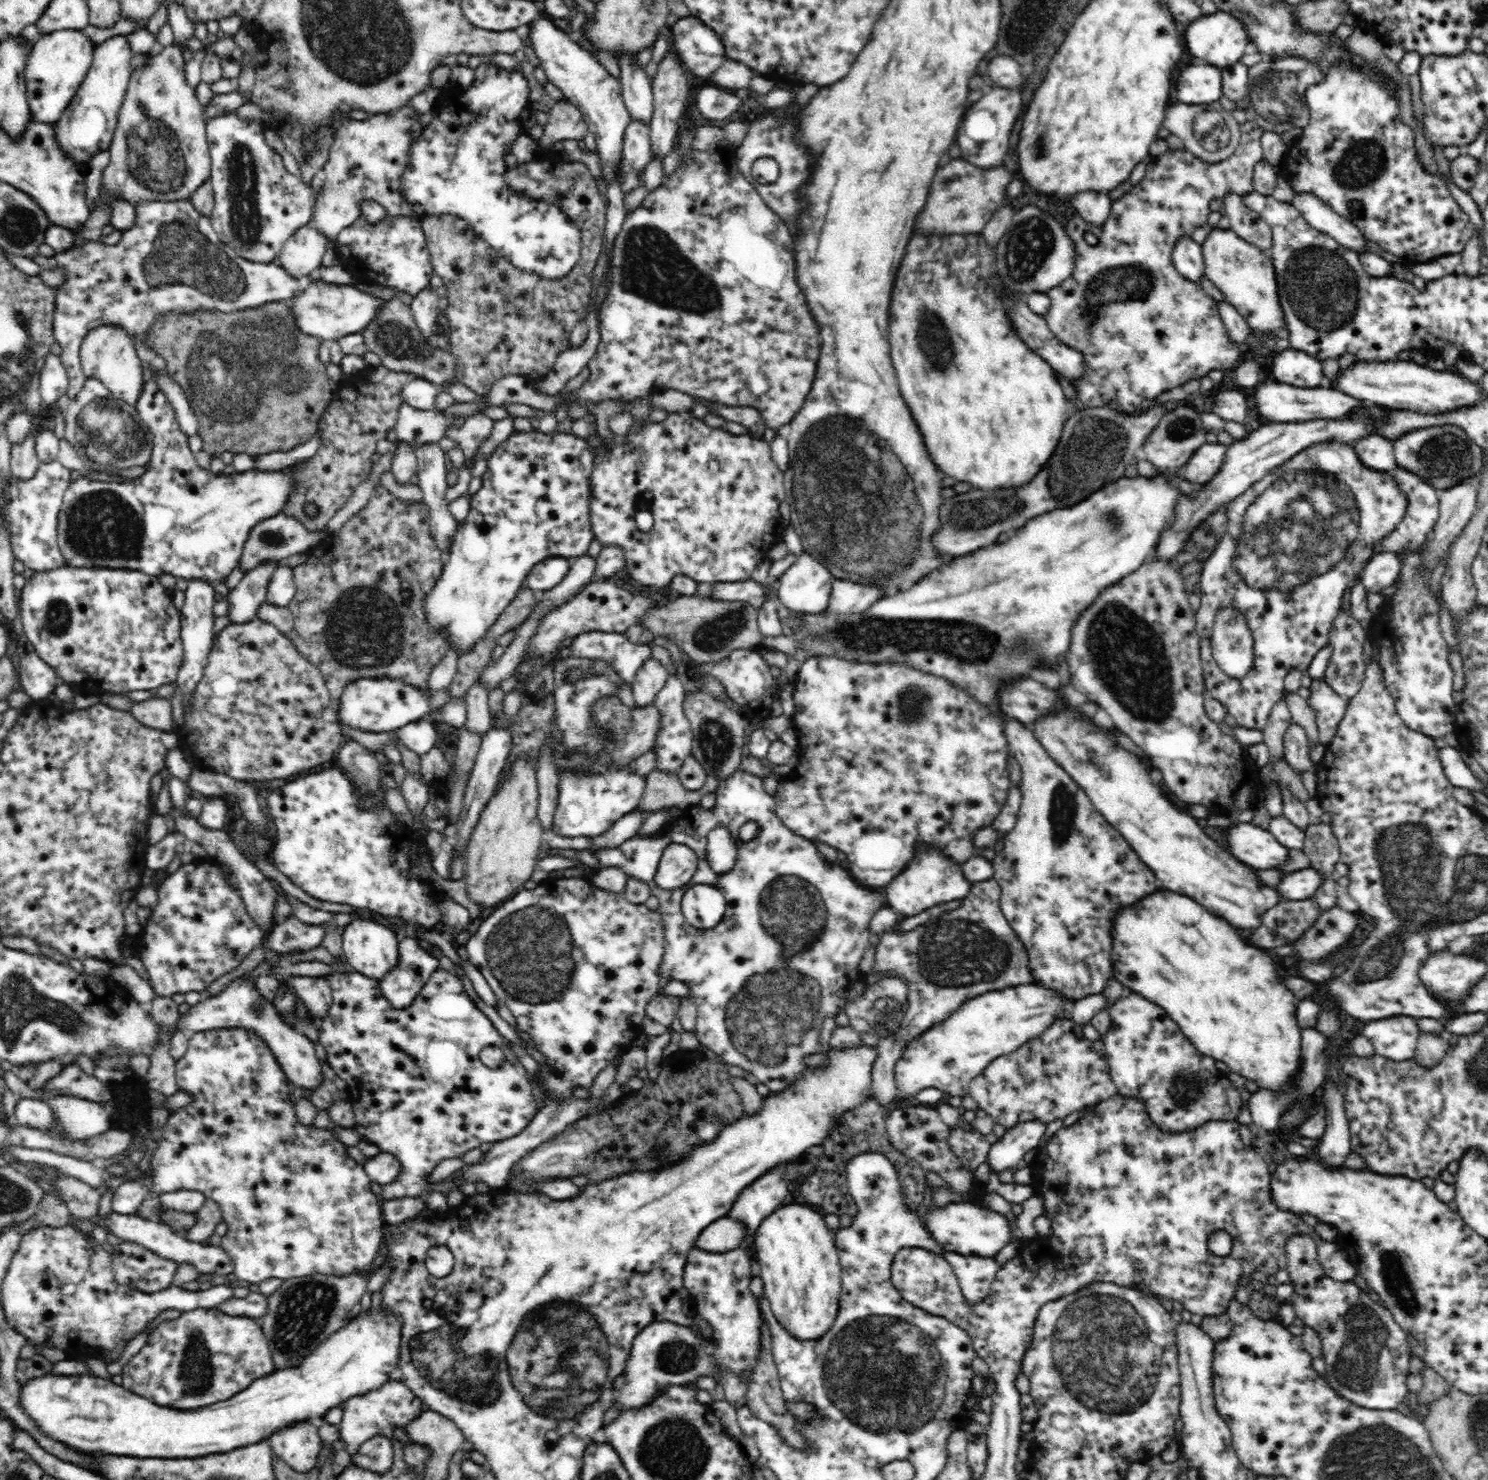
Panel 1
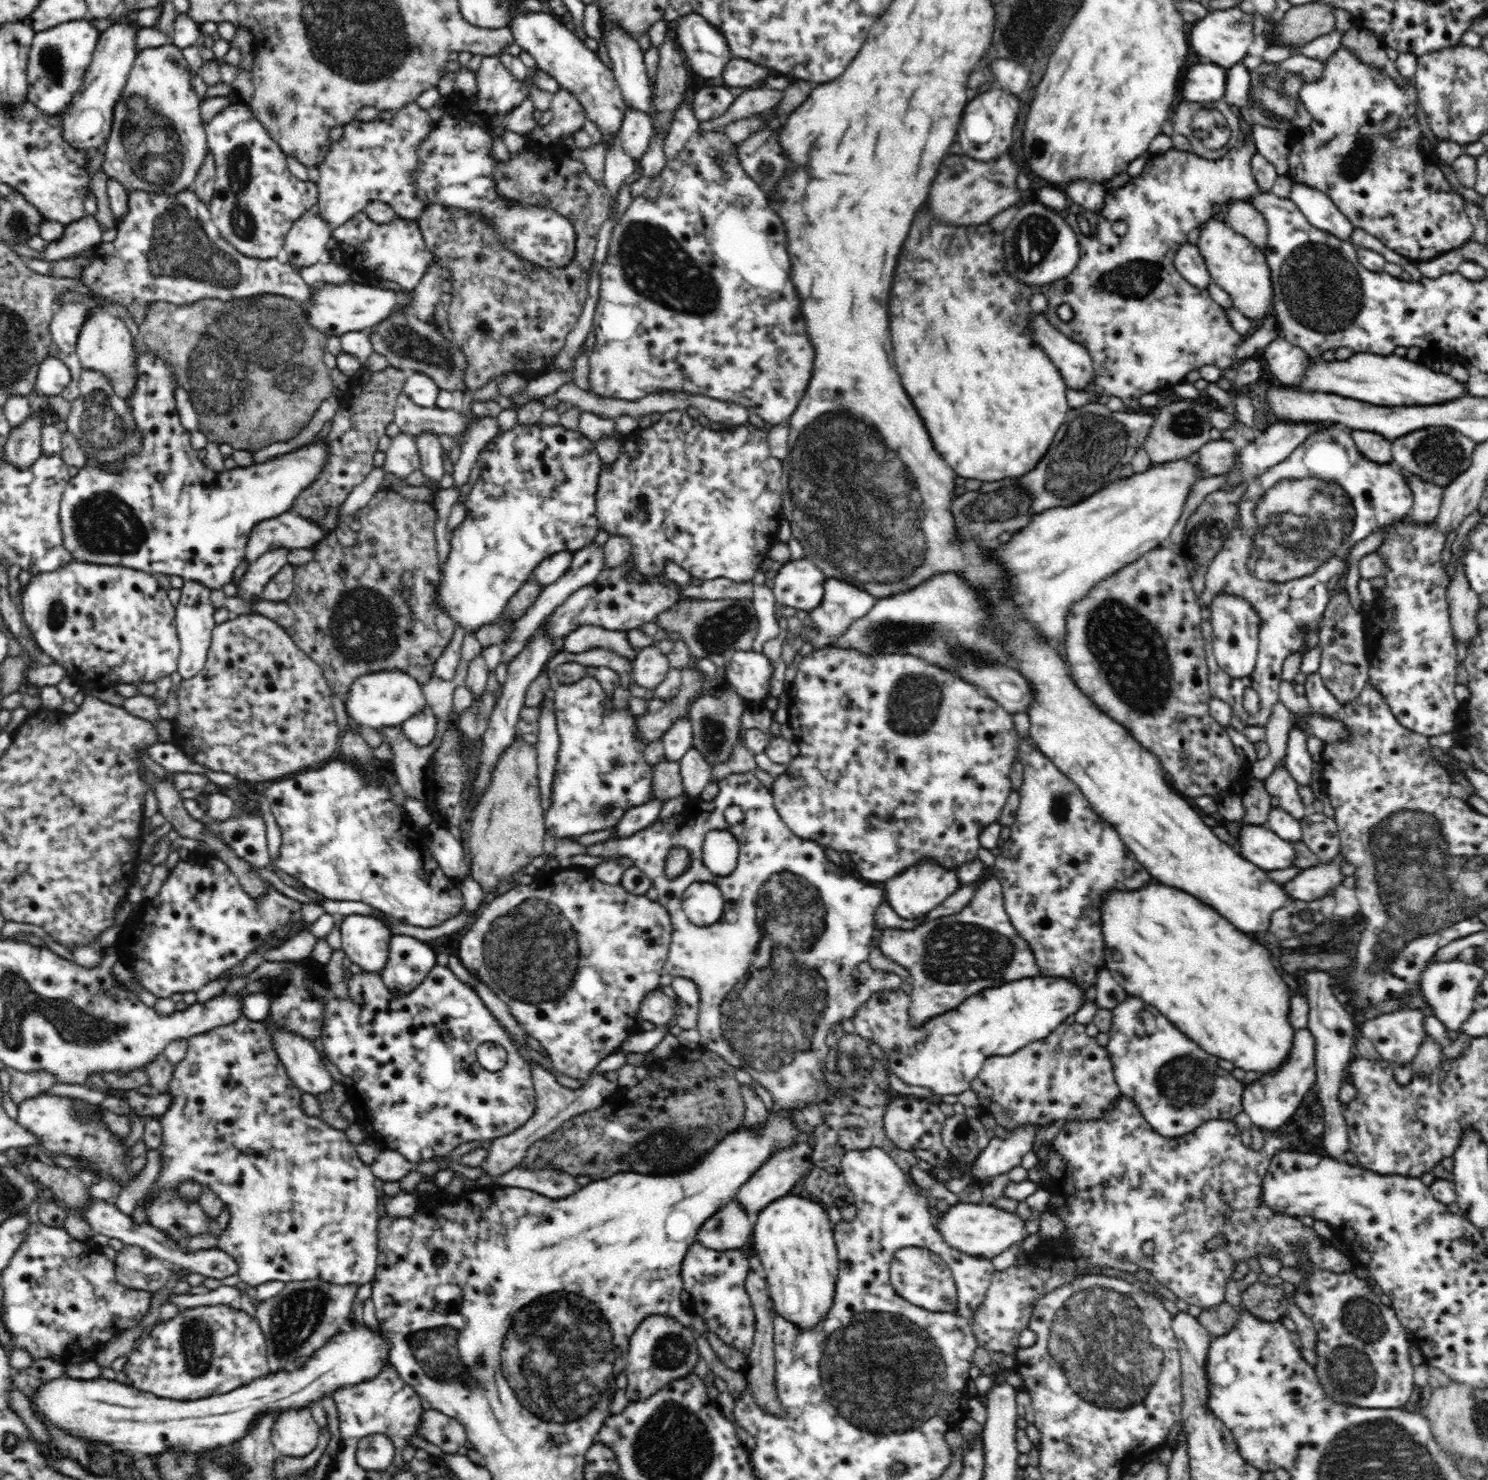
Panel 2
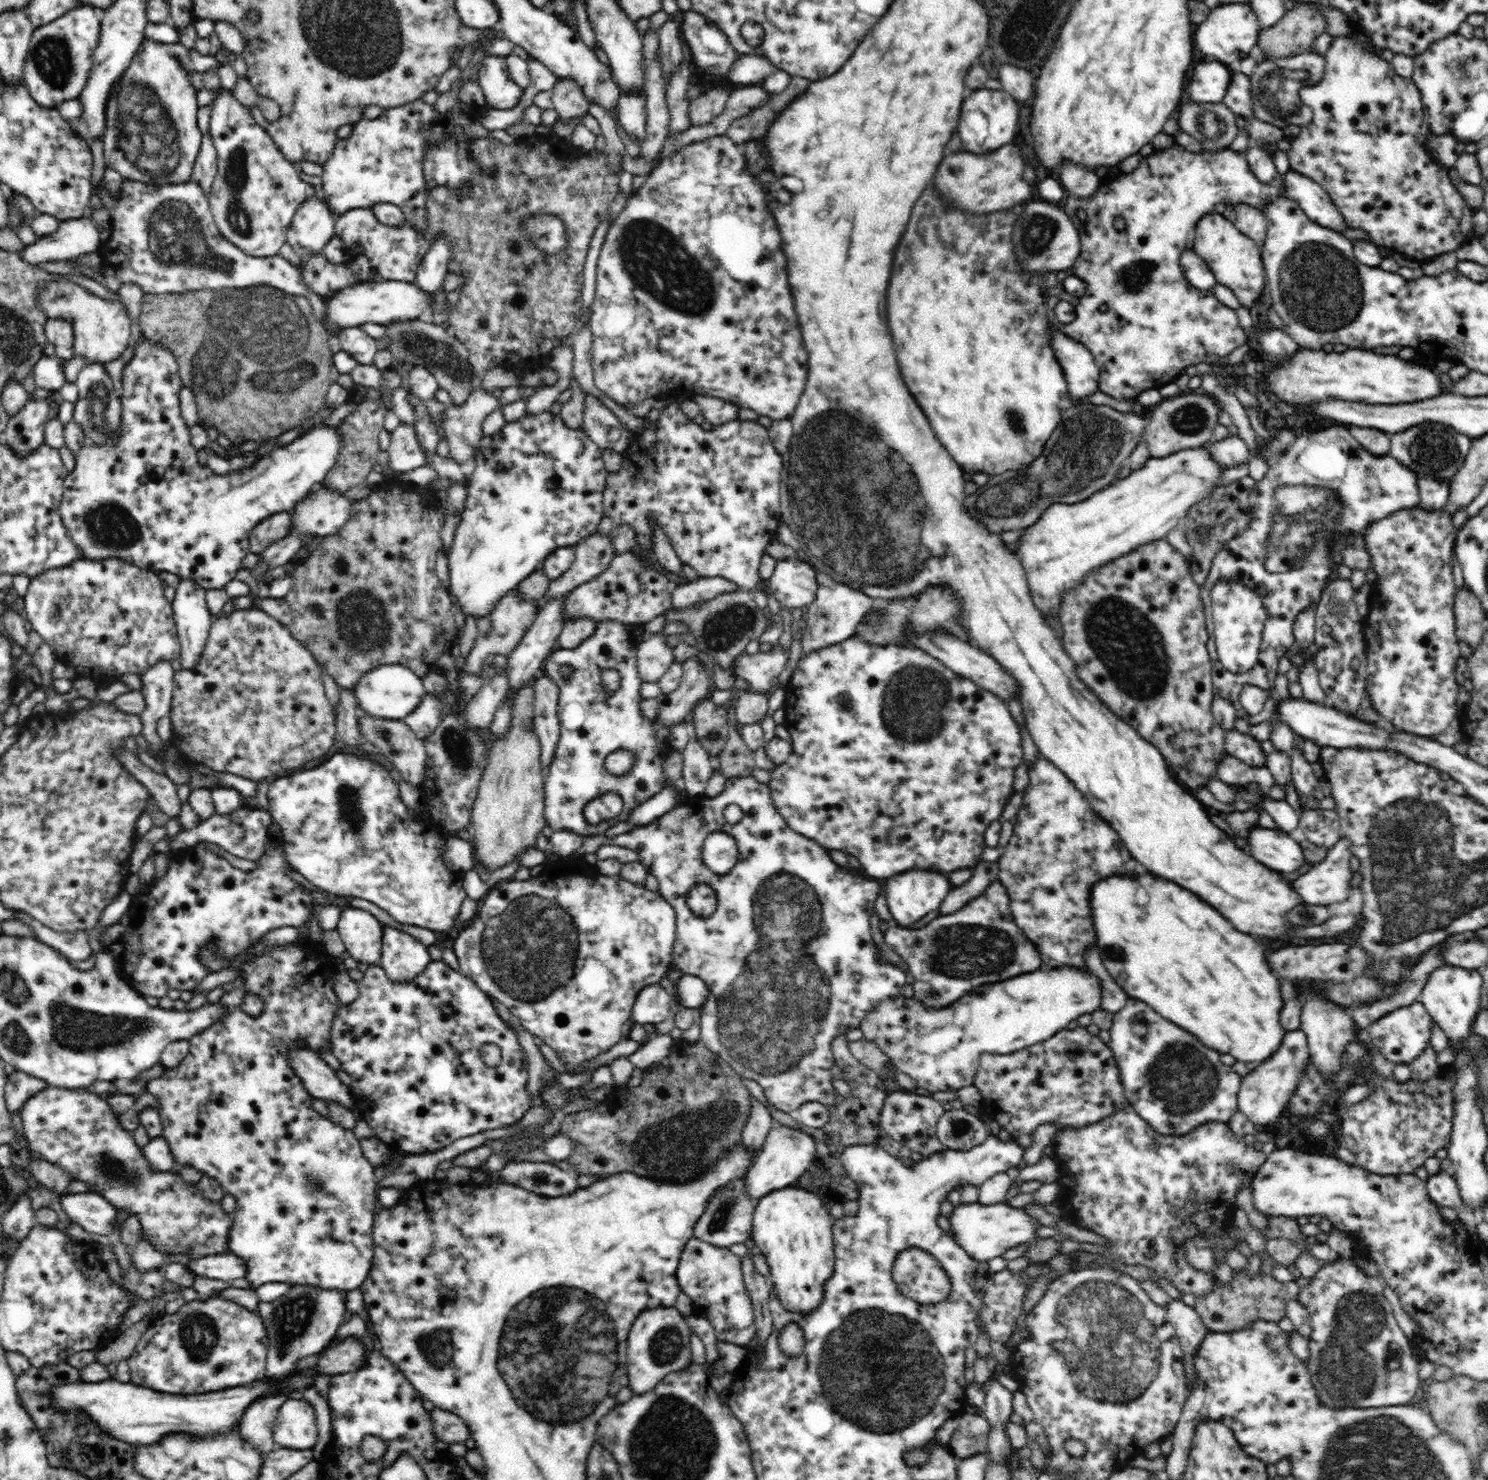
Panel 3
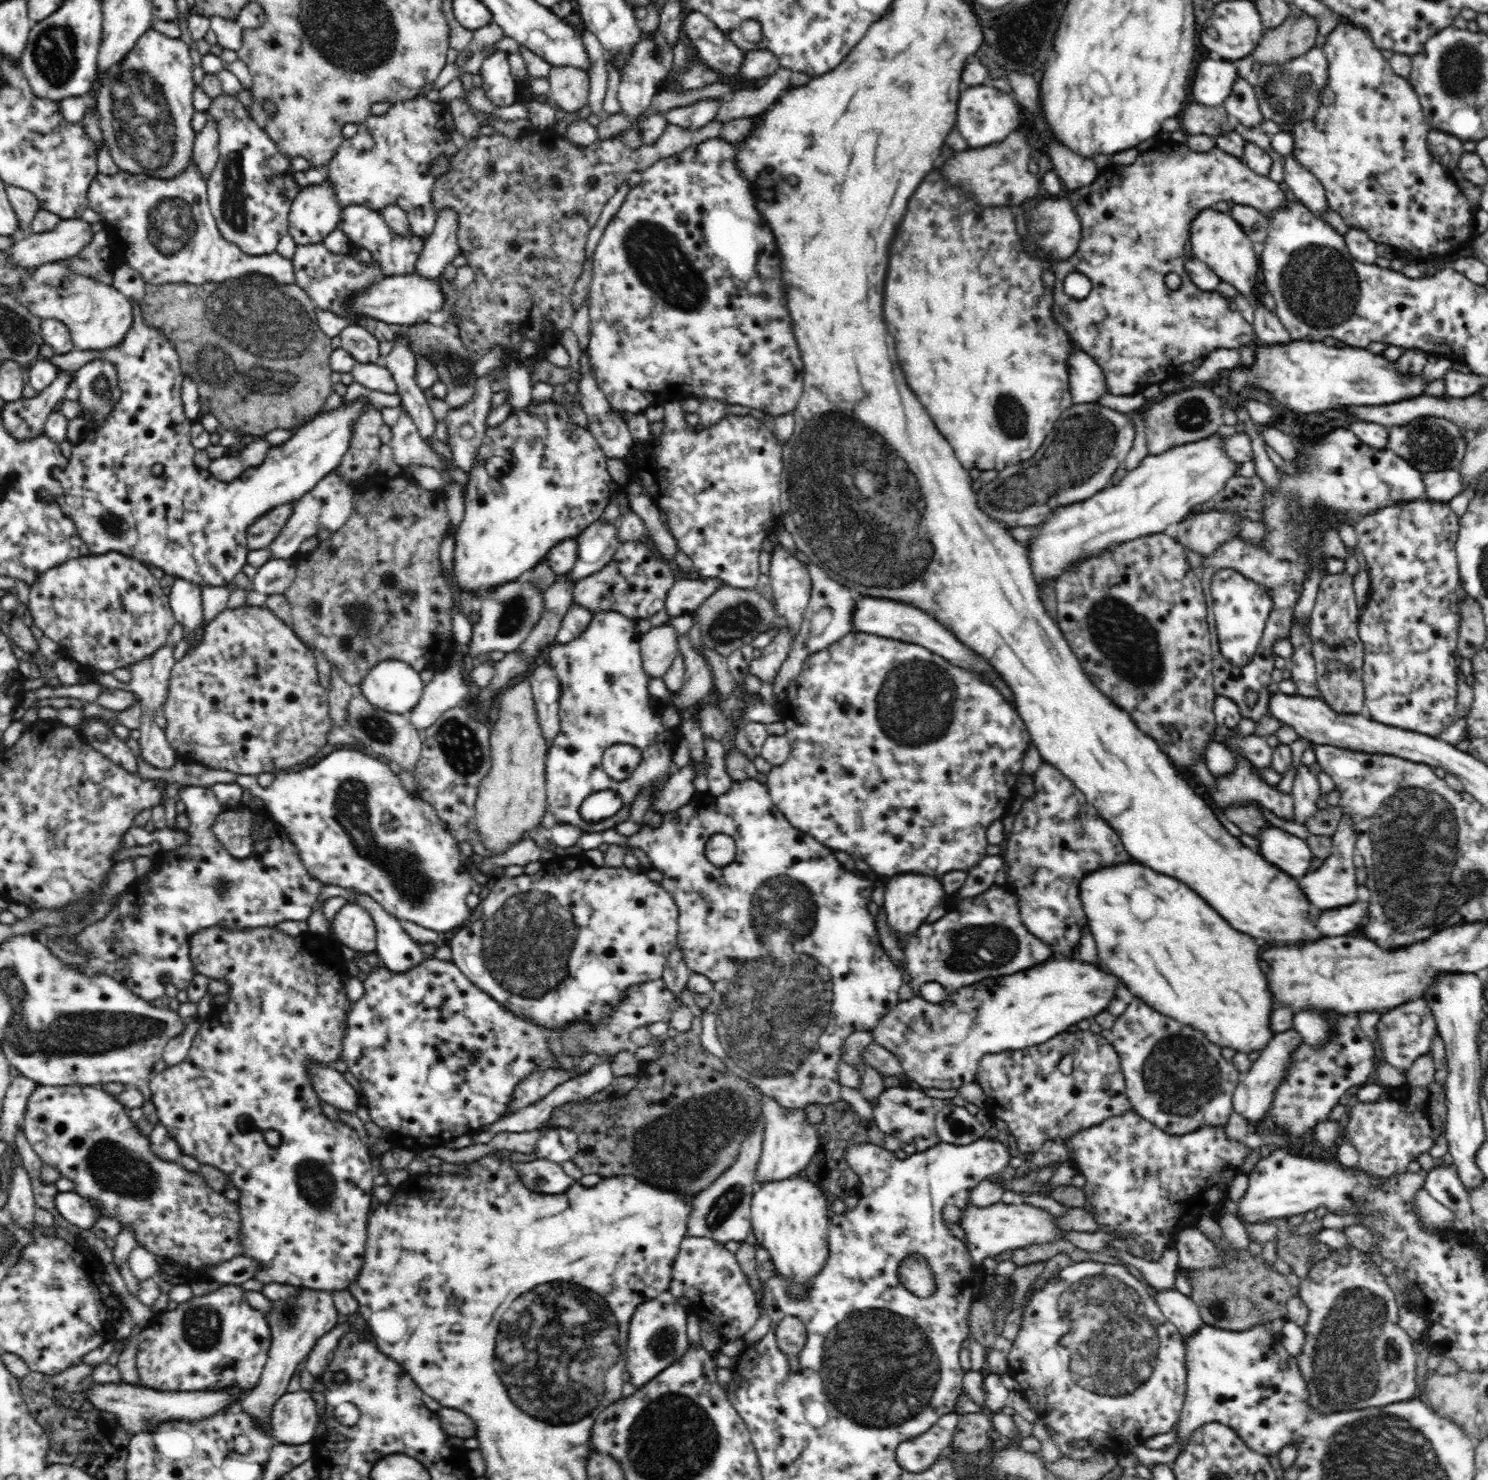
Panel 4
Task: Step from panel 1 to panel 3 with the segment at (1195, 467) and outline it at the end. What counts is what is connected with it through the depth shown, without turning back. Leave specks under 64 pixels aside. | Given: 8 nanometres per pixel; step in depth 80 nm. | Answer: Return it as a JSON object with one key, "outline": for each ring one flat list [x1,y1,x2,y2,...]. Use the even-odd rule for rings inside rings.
{"outline":[[1230,435,1220,441,1212,440,1206,447,1213,460,1226,469,1247,463,1251,456,1248,445,1236,435]]}

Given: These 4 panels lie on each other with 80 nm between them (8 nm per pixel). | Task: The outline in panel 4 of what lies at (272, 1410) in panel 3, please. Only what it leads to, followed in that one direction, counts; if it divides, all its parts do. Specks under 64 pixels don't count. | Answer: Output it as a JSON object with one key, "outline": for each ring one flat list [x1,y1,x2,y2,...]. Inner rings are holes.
{"outline":[[301,1287,297,1295,284,1300,272,1301,270,1308,263,1312,271,1330,271,1347,258,1385,242,1396,240,1408,255,1422,268,1422,272,1416,272,1406,286,1392,290,1378,296,1367,312,1352,314,1342,322,1334,330,1332,338,1324,338,1310,334,1305,331,1291,317,1291]]}

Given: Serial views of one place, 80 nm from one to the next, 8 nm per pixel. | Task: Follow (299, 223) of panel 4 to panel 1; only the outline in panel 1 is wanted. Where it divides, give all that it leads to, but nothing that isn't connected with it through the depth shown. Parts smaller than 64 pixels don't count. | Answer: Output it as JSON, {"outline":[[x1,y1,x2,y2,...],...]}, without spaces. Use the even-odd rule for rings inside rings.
{"outline":[[308,224,284,242,276,261,290,276,303,281,312,270,321,265,326,246,328,238]]}

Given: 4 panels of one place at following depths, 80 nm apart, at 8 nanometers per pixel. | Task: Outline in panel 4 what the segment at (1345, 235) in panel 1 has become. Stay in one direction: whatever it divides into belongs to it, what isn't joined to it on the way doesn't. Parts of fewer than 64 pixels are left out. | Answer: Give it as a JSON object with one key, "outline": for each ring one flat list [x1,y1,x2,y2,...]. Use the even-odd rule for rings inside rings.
{"outline":[[1294,154,1286,156,1283,165,1284,182,1290,192,1314,217,1322,219,1322,215,1329,210,1323,185,1310,173,1310,170,1304,169,1296,161]]}

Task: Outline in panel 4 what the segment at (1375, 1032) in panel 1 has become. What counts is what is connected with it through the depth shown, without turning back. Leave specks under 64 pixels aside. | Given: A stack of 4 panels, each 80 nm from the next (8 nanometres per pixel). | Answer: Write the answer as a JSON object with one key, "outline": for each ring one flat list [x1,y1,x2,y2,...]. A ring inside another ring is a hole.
{"outline":[[1416,998,1382,1013,1380,1020,1376,1023,1381,1046,1379,1057,1385,1059,1394,1068,1400,1068,1406,1072,1417,1058,1431,1052,1432,1039,1439,1034,1436,1032,1436,1027,1432,1009,1423,998]]}

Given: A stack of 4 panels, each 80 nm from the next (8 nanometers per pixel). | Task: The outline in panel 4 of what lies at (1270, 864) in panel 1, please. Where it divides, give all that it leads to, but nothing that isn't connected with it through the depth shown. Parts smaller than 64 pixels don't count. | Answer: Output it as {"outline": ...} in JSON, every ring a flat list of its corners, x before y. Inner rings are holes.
{"outline":[[1272,826,1261,830,1256,837,1262,858,1294,876,1308,872,1313,854,1304,839]]}

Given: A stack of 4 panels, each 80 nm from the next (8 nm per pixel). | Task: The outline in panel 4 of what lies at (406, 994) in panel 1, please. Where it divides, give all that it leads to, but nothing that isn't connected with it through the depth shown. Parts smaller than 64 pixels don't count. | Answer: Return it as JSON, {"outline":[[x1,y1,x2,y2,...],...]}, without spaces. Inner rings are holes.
{"outline":[[355,892,356,904,362,906,376,925,376,953,388,972,404,974,422,964,425,954,420,945,404,931,403,922,390,916,371,896]]}

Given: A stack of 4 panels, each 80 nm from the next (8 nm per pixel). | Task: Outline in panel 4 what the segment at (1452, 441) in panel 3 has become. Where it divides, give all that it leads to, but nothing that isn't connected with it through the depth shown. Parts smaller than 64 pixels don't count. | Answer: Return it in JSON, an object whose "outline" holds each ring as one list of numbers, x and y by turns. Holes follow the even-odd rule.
{"outline":[[1424,416,1424,418,1414,418,1405,426,1394,426,1390,429,1387,448,1403,458,1412,468,1425,473,1442,471,1446,468,1457,470,1466,452,1466,442,1454,422,1450,422,1447,418]]}

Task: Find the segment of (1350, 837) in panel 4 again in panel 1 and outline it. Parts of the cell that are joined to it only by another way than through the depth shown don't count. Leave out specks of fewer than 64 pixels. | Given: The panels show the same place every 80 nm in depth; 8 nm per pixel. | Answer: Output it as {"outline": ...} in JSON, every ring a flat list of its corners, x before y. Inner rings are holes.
{"outline":[[1312,867,1287,873,1277,884,1277,892,1288,900,1312,898,1322,884,1323,874]]}

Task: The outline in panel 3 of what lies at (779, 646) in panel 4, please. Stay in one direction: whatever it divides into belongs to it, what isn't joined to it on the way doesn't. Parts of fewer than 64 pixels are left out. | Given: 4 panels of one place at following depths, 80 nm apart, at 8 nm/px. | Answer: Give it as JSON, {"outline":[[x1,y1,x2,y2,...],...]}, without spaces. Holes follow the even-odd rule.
{"outline":[[773,646,769,652,739,655,734,661,735,678,745,680,750,685,750,693,768,695,773,680,783,671,788,659,788,652,779,646]]}

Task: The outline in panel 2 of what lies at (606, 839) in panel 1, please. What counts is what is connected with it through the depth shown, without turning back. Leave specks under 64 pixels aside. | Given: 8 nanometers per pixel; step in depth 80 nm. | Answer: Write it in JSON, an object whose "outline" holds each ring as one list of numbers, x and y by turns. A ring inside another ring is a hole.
{"outline":[[652,798,640,806,634,806,618,821,615,828,615,838,632,836,639,830,648,828,656,822,664,800]]}

